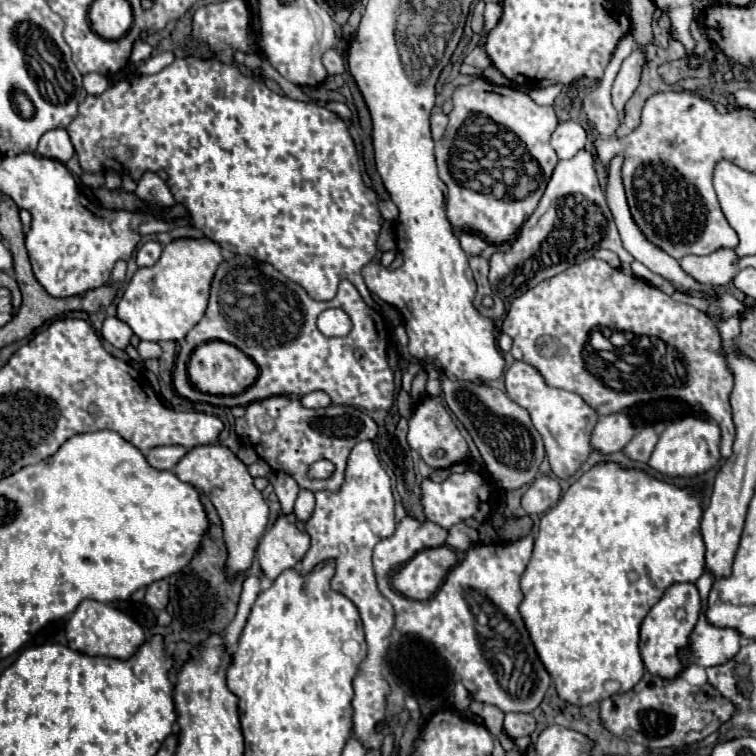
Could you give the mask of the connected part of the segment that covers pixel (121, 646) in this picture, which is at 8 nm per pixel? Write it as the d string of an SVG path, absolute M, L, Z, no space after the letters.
M83 600L77 606L77 610L69 616L65 632L67 632L71 650L87 656L105 656L105 658L117 658L117 660L129 660L145 642L145 632L135 620L119 612L117 608L101 604L97 600Z

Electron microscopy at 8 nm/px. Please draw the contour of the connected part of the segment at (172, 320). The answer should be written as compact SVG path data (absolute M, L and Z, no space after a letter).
M175 240L167 244L155 266L139 268L133 274L117 304L115 316L125 322L139 340L183 340L207 310L209 286L221 260L221 248L211 240Z

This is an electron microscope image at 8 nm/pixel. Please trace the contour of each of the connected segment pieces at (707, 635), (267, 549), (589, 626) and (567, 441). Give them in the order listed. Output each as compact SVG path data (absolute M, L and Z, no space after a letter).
M701 612L695 630L689 636L689 644L679 650L679 662L683 668L693 664L709 668L729 662L739 652L741 636L731 632L731 628L715 628L707 624Z
M279 516L279 520L265 532L257 548L257 560L261 572L275 580L283 570L295 568L303 560L309 548L309 536L303 532L303 524L291 516Z
M613 462L599 464L599 468L591 468L589 472L585 472L573 486L569 486L569 490L559 498L559 502L549 512L545 512L537 532L533 556L521 576L523 602L519 604L519 614L525 622L525 628L531 636L539 660L543 662L551 680L555 682L561 700L575 706L587 706L607 698L607 692L603 690L603 684L607 680L617 680L621 684L621 692L631 690L641 680L641 676L645 674L645 666L639 654L639 626L643 622L643 616L647 616L651 606L659 600L659 596L663 596L663 592L673 582L695 582L705 572L705 548L703 548L703 538L699 536L701 514L703 514L701 496L697 492L655 480L641 470L623 470Z
M515 362L507 374L505 374L505 388L511 400L515 400L519 406L527 408L533 420L533 426L541 434L545 442L545 450L551 462L551 470L557 478L569 478L575 474L575 470L587 460L591 454L591 432L597 424L595 410L587 404L583 404L581 396L575 396L573 392L563 392L559 388L547 388L543 384L543 378L535 368L523 362Z

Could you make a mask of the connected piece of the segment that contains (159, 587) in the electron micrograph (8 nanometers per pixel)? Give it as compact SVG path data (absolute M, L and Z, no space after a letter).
M165 580L153 582L151 586L147 586L145 604L151 606L151 608L155 608L155 610L163 610L167 606L167 594L169 594L169 588L167 588Z

